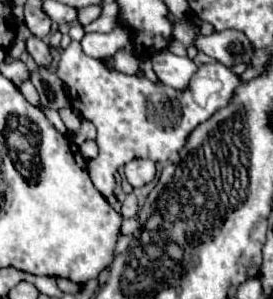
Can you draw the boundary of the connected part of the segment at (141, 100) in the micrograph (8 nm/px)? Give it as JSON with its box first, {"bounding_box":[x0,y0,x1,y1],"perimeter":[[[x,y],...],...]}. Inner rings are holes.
{"bounding_box":[58,41,240,197],"perimeter":[[[72,41],[62,51],[58,77],[68,87],[72,107],[98,129],[96,143],[100,153],[96,159],[90,159],[88,173],[94,187],[104,197],[108,197],[114,189],[114,175],[118,167],[126,165],[134,157],[168,161],[172,153],[184,147],[188,133],[224,107],[234,89],[240,85],[238,75],[234,75],[228,67],[220,63],[206,63],[194,73],[190,89],[176,91],[164,83],[154,83],[146,77],[110,69],[102,59],[88,57],[78,41]]]}

